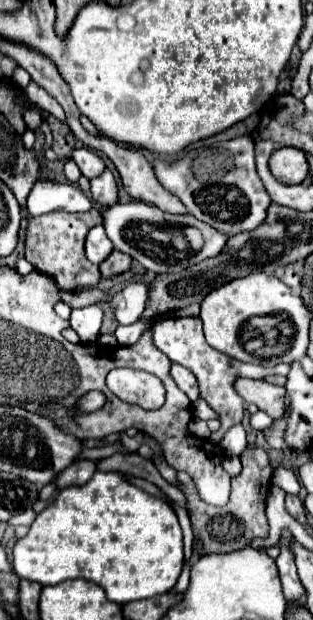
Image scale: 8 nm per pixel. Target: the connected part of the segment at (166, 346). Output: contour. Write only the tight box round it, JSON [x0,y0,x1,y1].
[153,318,291,442]

